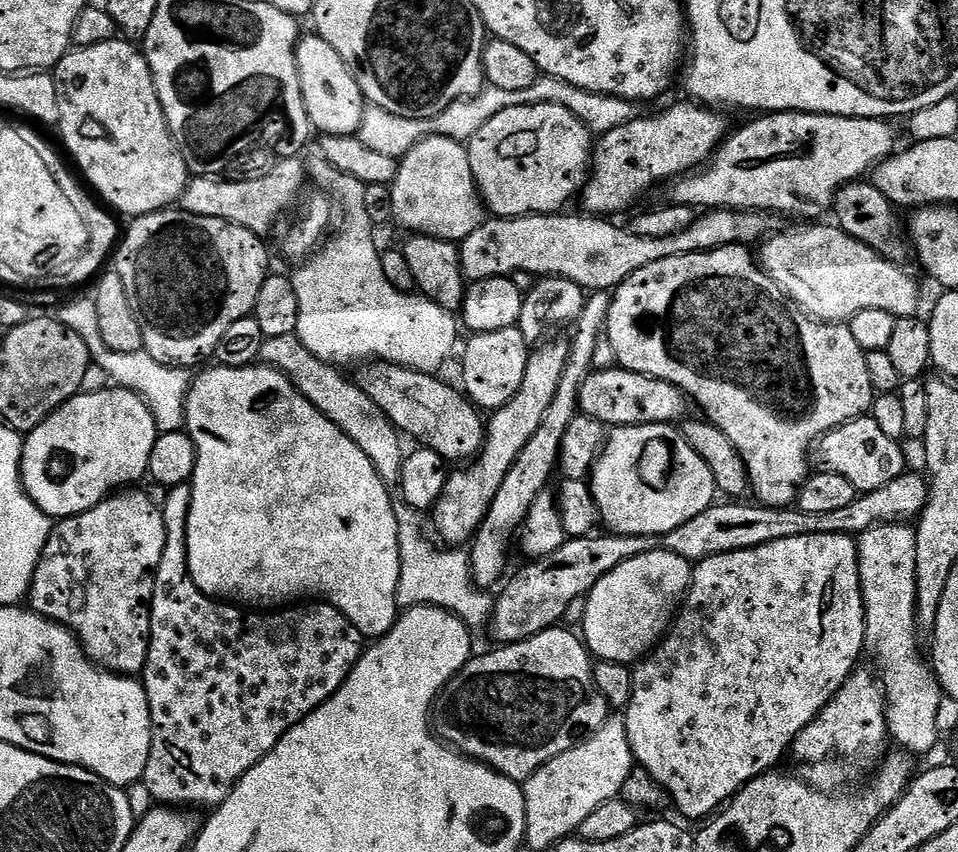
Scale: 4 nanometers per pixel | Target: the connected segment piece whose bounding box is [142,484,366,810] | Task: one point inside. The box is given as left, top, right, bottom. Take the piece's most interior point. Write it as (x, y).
(223, 689)

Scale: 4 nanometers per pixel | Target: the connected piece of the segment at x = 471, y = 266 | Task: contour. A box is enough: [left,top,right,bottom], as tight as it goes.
[459,210,769,292]

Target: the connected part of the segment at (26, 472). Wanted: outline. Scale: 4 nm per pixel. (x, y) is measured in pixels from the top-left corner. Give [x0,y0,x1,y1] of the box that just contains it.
[20,387,158,518]

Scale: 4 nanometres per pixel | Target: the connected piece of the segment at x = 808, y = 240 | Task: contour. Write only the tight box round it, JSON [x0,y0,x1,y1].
[758,222,920,322]

